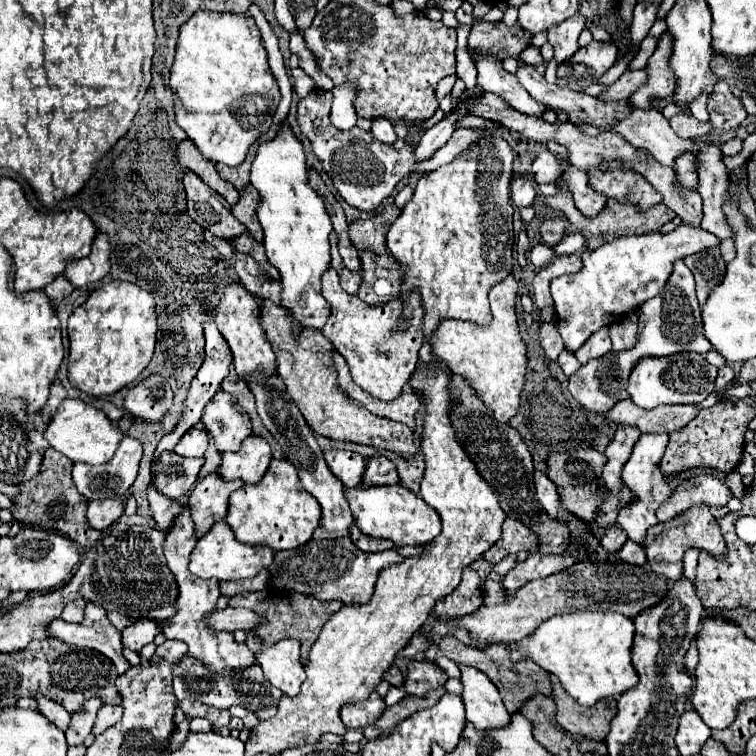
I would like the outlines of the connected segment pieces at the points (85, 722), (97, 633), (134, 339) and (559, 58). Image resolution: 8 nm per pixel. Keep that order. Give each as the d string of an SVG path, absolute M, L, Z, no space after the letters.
M88 699L84 707L76 713L72 713L72 723L66 731L66 741L68 745L80 745L84 739L90 735L92 725L96 721L96 711L102 707L100 699Z
M88 603L82 623L68 623L64 619L54 619L50 625L50 637L72 643L76 647L88 647L106 655L114 665L118 675L128 671L130 663L122 655L120 631L116 631L106 619L106 611L100 605Z
M112 281L94 289L84 305L68 319L70 359L68 379L90 395L110 395L136 381L152 359L156 345L154 299L128 281Z
M574 15L570 19L566 19L564 23L552 27L548 31L548 41L552 43L554 47L554 61L560 65L564 63L566 59L572 57L572 51L578 51L580 45L578 45L578 37L584 29L584 17L580 15Z

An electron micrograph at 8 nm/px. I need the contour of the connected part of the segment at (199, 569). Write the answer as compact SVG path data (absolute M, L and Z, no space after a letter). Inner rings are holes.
M226 521L216 523L204 537L198 539L192 555L190 555L190 573L194 573L196 577L202 579L218 579L218 581L228 581L228 579L248 579L258 575L264 567L268 567L272 563L274 551L268 547L250 547L250 545L242 545L234 539L232 529L228 527Z

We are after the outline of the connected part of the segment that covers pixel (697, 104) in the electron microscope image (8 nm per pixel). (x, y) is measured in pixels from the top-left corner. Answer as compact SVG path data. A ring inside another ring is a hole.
M714 84L710 85L706 91L698 98L696 101L692 102L690 105L691 113L699 121L706 122L709 120L709 114L707 111L707 100L710 93L714 90Z

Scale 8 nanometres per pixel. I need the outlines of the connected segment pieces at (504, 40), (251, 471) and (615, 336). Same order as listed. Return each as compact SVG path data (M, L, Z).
M474 23L468 37L468 49L472 59L476 55L492 55L504 61L506 57L518 57L530 41L530 33L516 27L506 27L500 23Z
M250 435L244 439L242 449L236 453L222 455L220 475L230 479L242 479L246 483L258 483L268 471L272 461L272 445L264 437Z
M620 319L610 325L610 337L612 337L612 351L622 351L634 347L637 341L638 324Z

